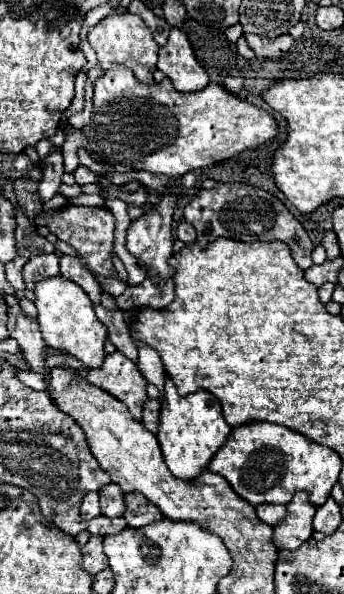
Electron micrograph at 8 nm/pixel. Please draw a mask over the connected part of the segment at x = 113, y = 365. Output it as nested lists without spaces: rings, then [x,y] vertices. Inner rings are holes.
[[[121,352],[109,354],[101,368],[89,370],[89,376],[85,380],[121,400],[131,416],[135,420],[141,420],[143,406],[147,402],[147,380]]]

